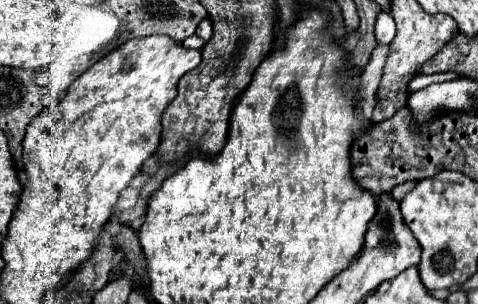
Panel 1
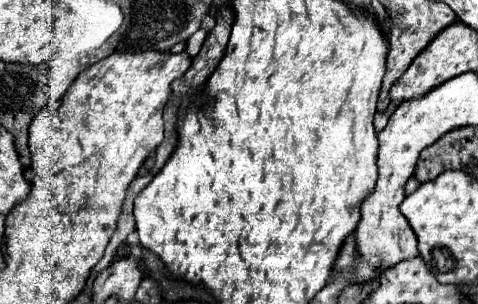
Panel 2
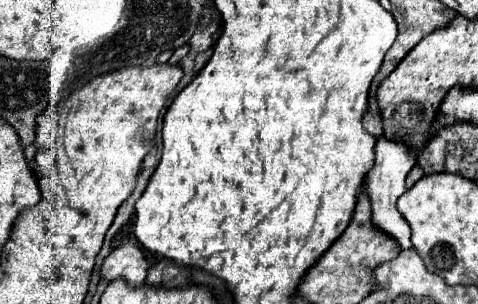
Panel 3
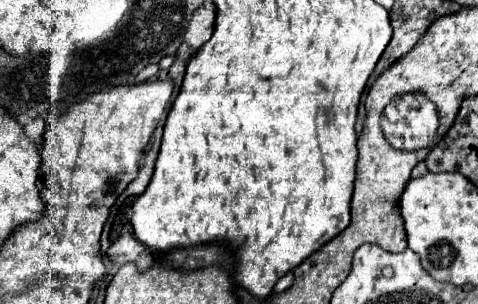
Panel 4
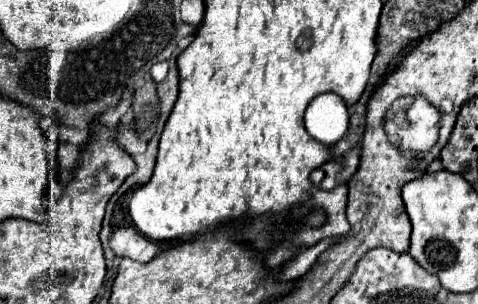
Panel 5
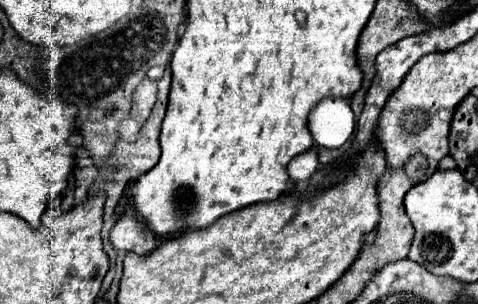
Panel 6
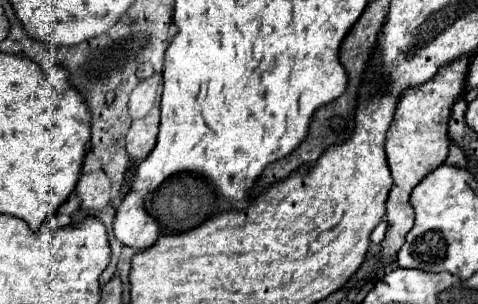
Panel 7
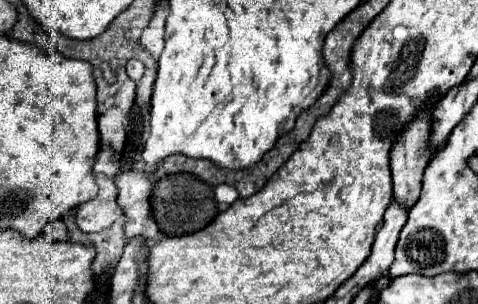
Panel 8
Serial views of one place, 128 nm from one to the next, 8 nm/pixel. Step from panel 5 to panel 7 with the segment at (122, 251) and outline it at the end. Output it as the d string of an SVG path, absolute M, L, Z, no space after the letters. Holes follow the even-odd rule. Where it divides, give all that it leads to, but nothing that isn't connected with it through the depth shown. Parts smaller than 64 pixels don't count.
M130 192L118 206L114 238L136 250L146 250L158 240L158 224L144 210L144 200L134 192Z

